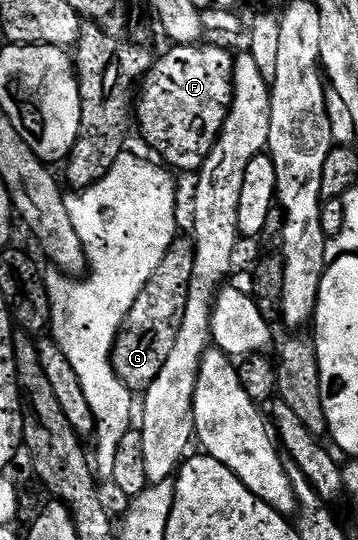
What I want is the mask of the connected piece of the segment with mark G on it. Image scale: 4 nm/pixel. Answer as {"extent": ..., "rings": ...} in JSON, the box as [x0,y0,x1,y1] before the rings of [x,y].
{"extent":[113,240,194,394],"rings":[[[192,240],[173,241],[167,255],[163,255],[163,263],[159,263],[155,275],[147,279],[143,291],[139,291],[135,299],[135,307],[131,307],[121,325],[121,332],[113,344],[113,370],[134,394],[144,394],[151,383],[155,383],[159,371],[163,371],[163,363],[167,363],[167,355],[171,355],[171,347],[175,347],[175,339],[179,339],[179,327],[187,311],[187,295],[194,271]]]}

